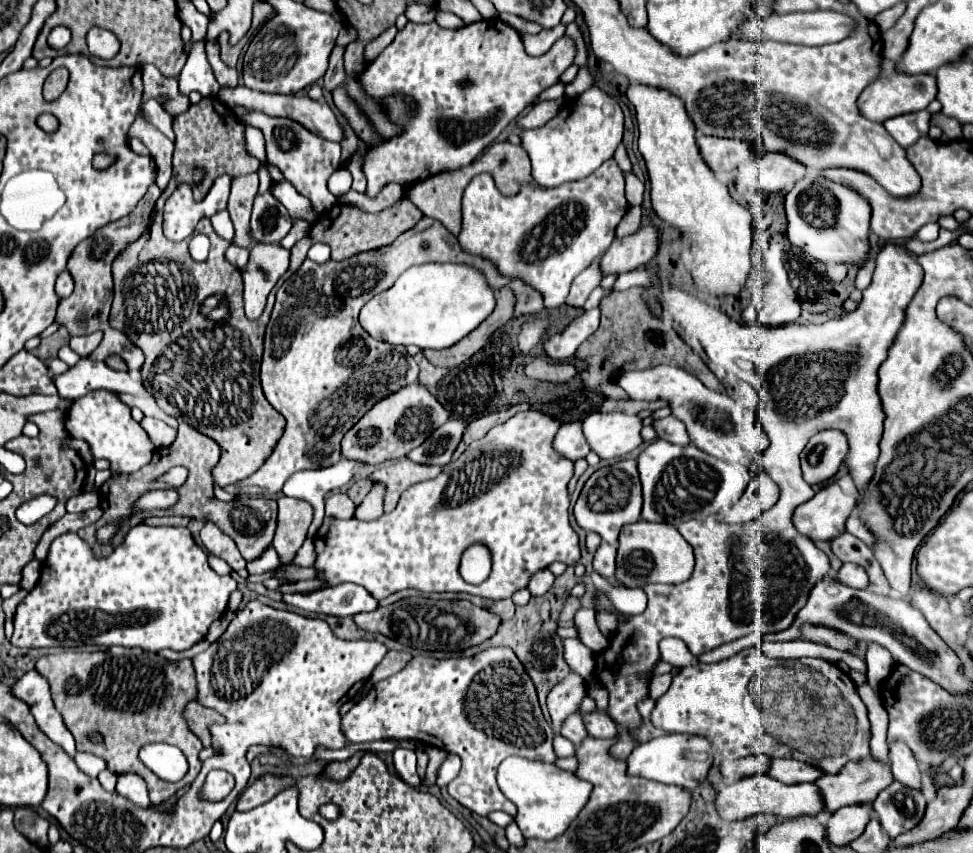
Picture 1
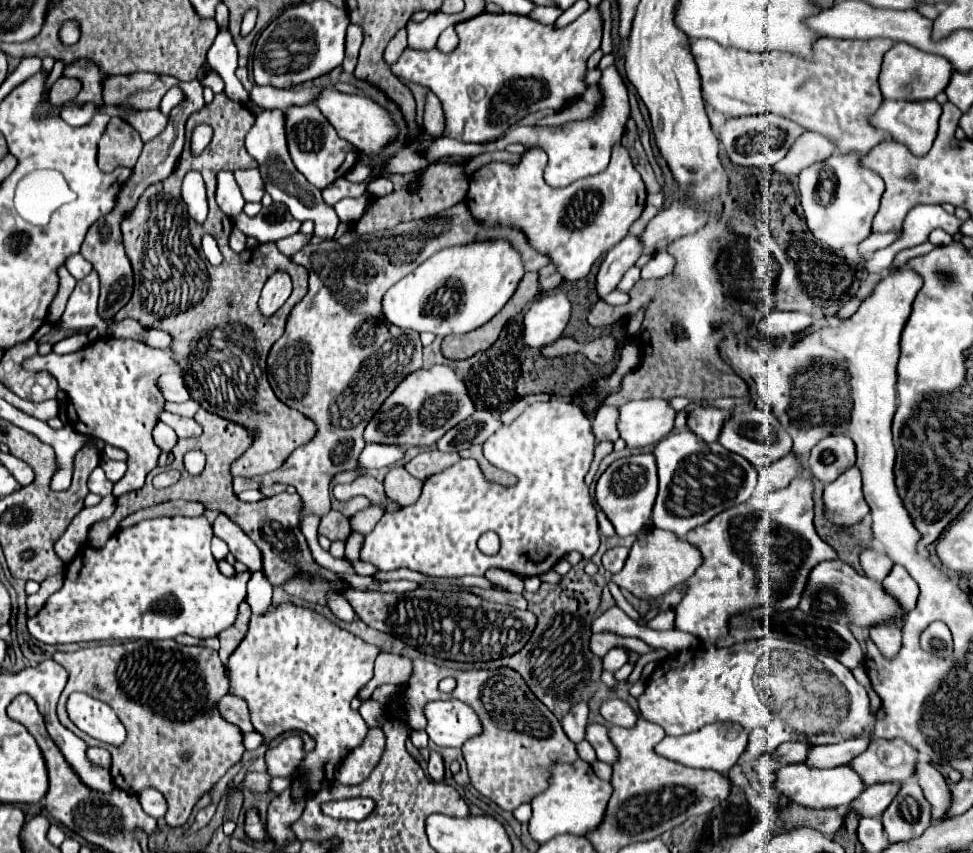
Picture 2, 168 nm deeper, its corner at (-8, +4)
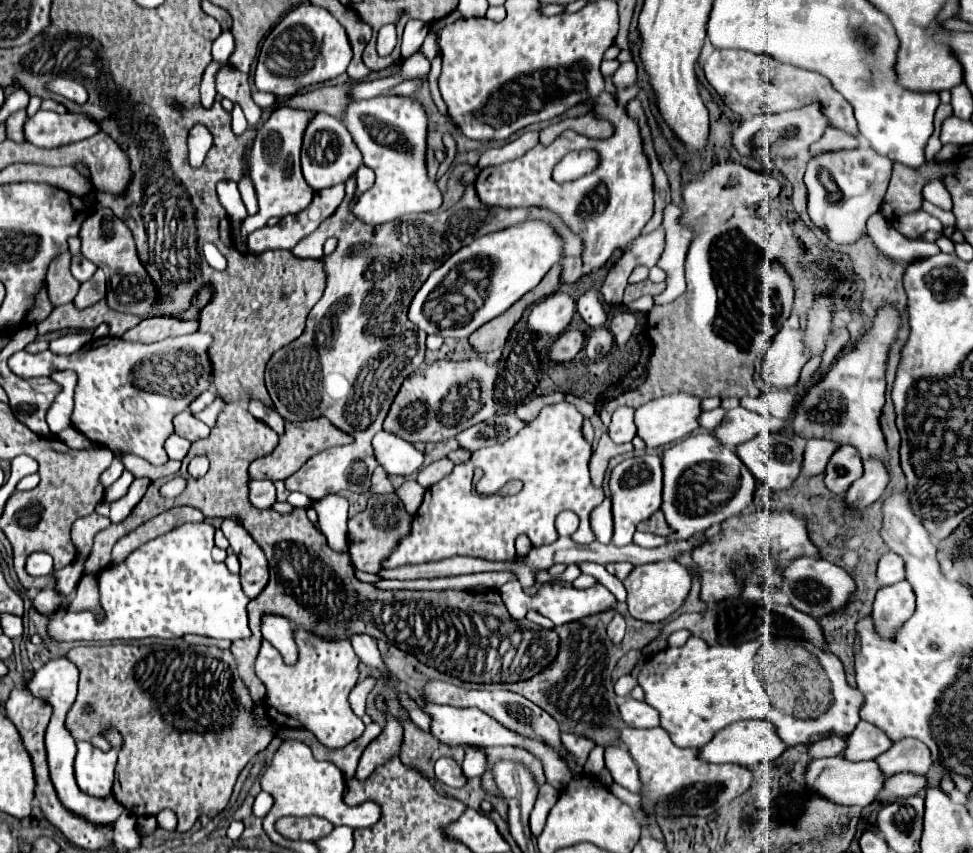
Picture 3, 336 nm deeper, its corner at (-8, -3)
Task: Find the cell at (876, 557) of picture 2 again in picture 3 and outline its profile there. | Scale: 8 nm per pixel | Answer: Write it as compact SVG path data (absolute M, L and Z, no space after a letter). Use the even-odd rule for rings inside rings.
M886 552L878 560L878 570L876 570L880 586L890 586L900 580L904 580L904 562L900 556L894 552Z

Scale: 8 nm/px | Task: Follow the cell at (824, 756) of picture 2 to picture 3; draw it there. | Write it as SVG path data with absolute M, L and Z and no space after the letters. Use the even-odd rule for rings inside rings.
M860 720L856 730L846 738L846 748L842 750L842 758L848 758L848 762L862 762L862 760L874 760L882 752L886 752L892 746L888 736L872 726L870 722Z

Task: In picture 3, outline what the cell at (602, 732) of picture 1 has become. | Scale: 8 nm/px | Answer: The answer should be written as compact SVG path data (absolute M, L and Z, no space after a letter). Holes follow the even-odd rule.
M626 698L620 702L620 716L630 728L656 728L658 712L650 708L646 702L638 702L634 698Z

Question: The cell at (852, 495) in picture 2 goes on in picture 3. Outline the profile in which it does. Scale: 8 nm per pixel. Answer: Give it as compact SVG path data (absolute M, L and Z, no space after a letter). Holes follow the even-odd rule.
M866 460L864 462L864 474L850 486L850 490L844 494L844 502L848 506L866 508L868 504L876 502L888 484L888 472L882 462L878 460Z

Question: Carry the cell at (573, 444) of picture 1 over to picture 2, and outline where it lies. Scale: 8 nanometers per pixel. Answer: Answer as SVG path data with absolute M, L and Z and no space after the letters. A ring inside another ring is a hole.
M602 405L596 413L594 423L592 423L592 431L596 435L596 441L616 441L620 437L620 433L618 433L618 407Z

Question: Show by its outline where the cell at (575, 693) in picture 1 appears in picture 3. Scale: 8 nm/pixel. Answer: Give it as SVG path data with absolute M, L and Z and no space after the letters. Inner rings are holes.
M562 734L560 738L562 738L564 748L574 756L574 760L578 764L584 764L588 752L596 746L590 738L576 738L576 734Z

